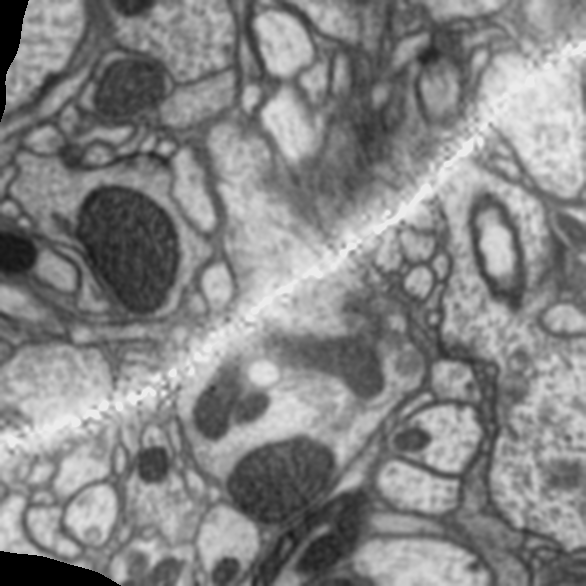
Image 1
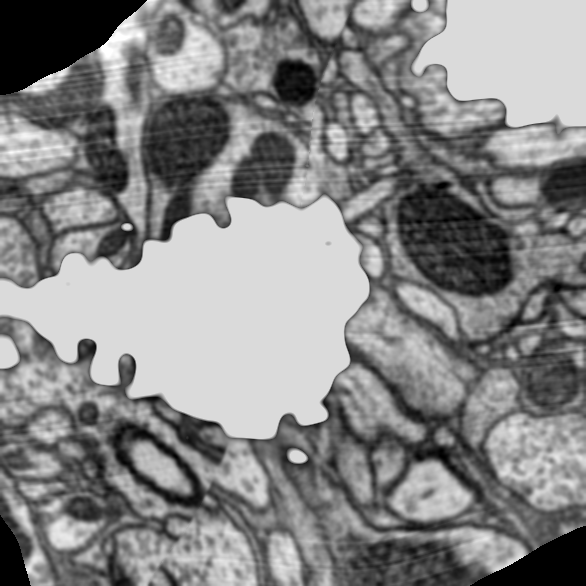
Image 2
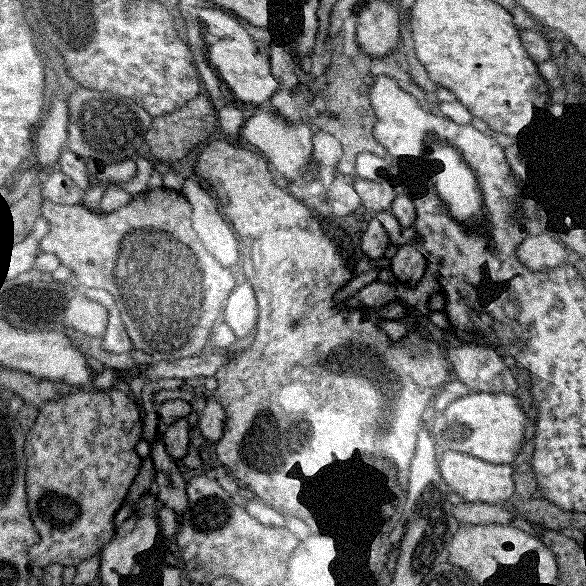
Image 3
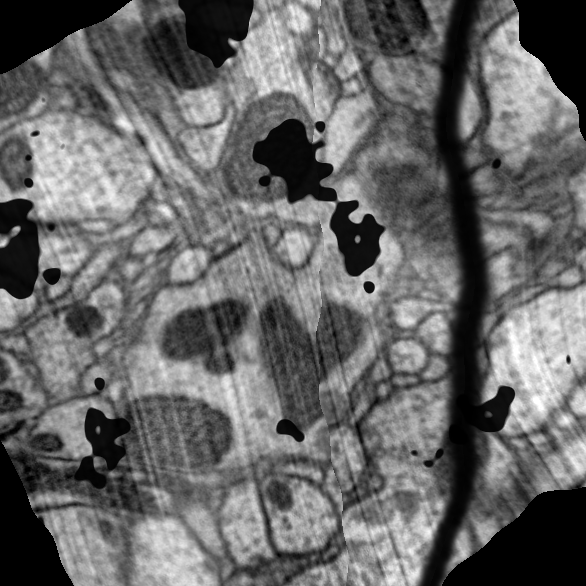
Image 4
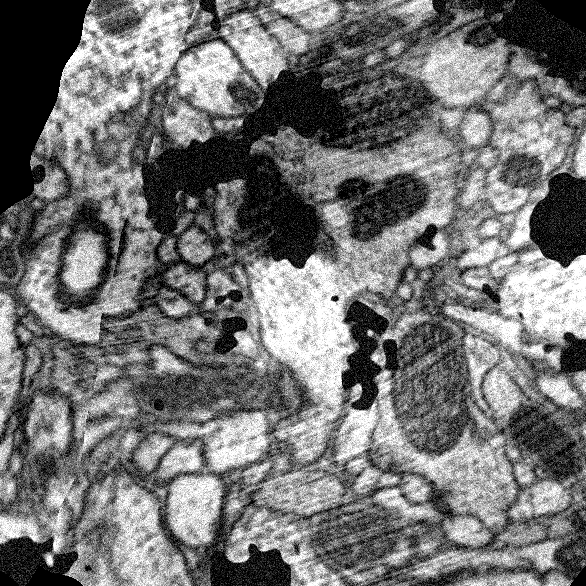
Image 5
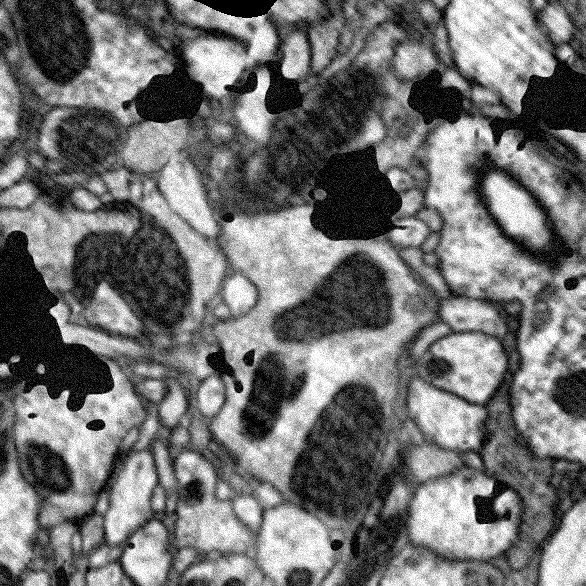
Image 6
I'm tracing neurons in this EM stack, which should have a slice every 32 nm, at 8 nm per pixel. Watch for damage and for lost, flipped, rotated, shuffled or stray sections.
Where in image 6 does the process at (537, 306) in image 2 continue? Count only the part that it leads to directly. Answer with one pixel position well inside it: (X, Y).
(85, 199)

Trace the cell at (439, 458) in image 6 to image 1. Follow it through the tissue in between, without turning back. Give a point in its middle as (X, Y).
(385, 522)

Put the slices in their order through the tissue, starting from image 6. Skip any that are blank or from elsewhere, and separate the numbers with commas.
6, 4, 5, 1, 3, 2

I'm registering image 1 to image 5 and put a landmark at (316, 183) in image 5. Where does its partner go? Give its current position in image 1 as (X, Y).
(296, 395)

